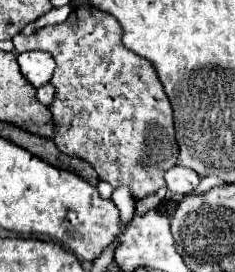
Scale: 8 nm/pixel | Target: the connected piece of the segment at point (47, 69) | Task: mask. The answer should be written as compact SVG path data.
M27 51L27 53L17 55L17 61L19 61L23 77L33 87L41 87L41 85L49 83L53 69L55 69L55 61L53 61L53 57L49 57L49 53Z

